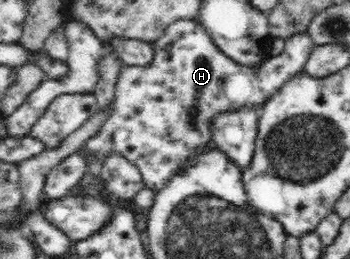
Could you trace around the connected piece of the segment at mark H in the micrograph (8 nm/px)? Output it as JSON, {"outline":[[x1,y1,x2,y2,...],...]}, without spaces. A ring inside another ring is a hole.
{"outline":[[197,19,176,20,176,23,171,24,159,39,151,43,154,54,150,68,124,68,122,66,117,74,115,97,105,123,99,132,83,144,82,148,78,148,52,167,45,176,44,194,50,199,62,198,82,180,84,174,87,174,89,168,86,156,92,156,102,162,112,152,122,155,139,168,146,188,155,192,163,190,174,174,180,174,192,166,200,150,214,145,212,127,210,127,210,120,214,116,222,112,234,112,244,107,261,109,264,107,264,102,278,88,303,70,305,60,316,45,307,33,302,32,284,39,284,42,285,48,282,53,267,56,262,61,262,66,252,68,252,66,241,65,222,53]]}

